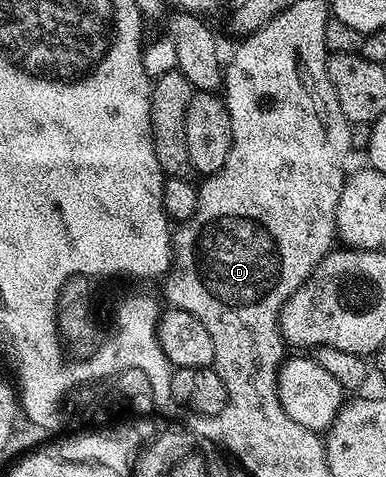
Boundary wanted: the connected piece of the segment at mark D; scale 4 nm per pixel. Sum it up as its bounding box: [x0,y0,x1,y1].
[190,214,288,310]

